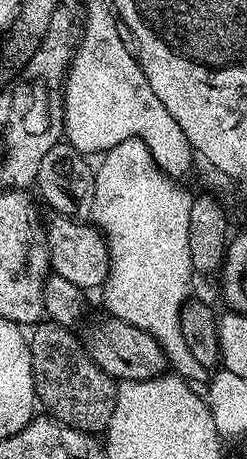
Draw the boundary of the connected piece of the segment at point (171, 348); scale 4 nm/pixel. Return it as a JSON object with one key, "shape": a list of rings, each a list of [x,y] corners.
{"shape":[[[127,139],[114,145],[103,152],[100,161],[100,167],[98,163],[95,168],[94,209],[90,219],[104,234],[108,246],[108,276],[102,288],[104,307],[108,310],[105,312],[113,319],[146,329],[146,333],[150,333],[150,337],[162,345],[164,355],[168,358],[168,367],[189,384],[207,384],[210,379],[209,368],[202,366],[190,349],[186,349],[180,324],[180,311],[190,298],[188,290],[194,280],[190,265],[190,205],[193,196],[187,195],[177,180],[164,174],[141,139]]]}

